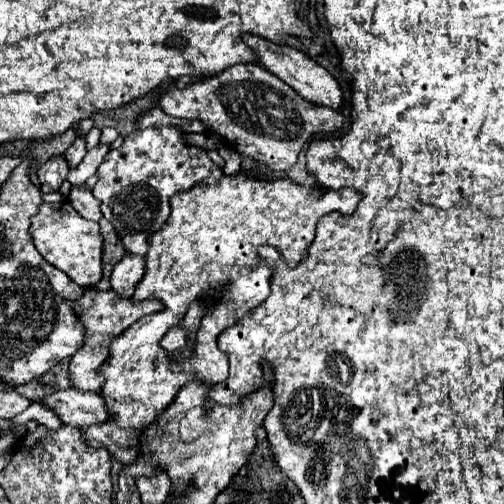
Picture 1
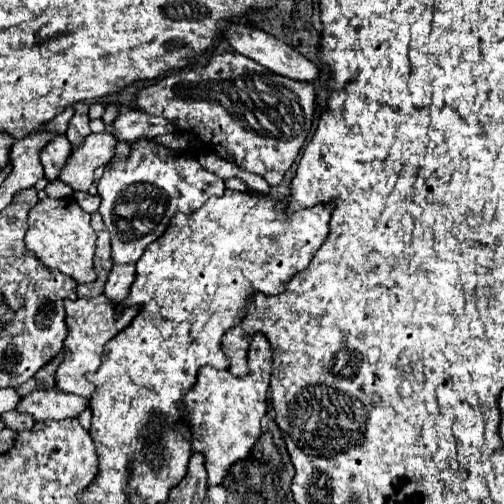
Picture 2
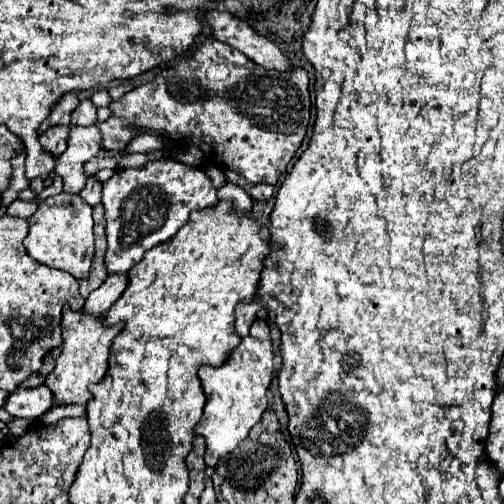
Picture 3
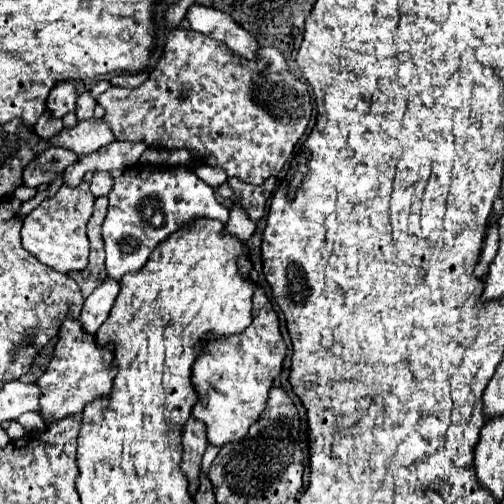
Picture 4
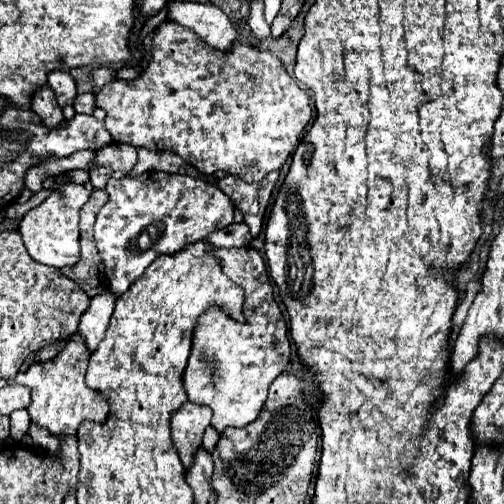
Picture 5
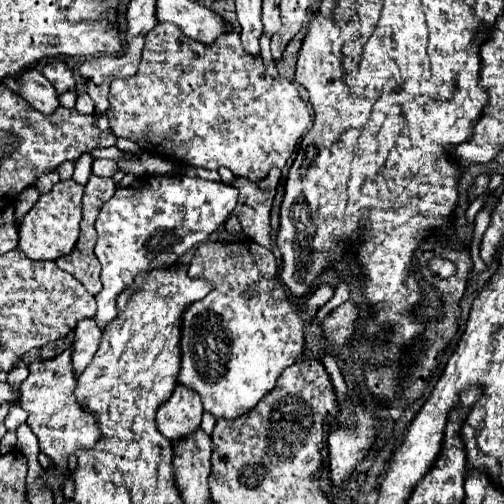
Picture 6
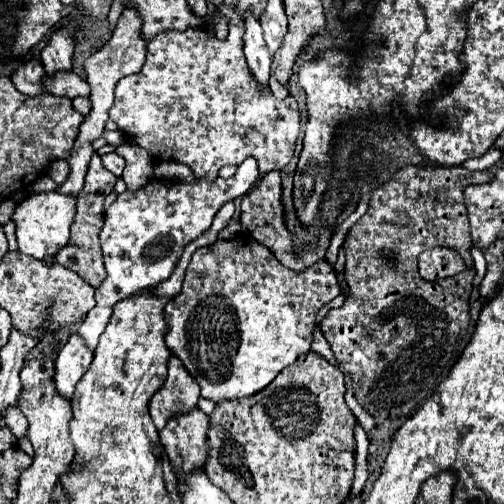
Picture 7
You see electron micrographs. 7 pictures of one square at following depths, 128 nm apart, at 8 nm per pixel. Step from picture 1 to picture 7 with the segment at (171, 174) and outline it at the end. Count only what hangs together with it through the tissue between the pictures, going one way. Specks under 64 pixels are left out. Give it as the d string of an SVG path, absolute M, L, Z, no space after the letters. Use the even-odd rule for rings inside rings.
M246 158L238 172L224 180L196 180L196 182L176 182L176 180L150 180L144 188L136 192L122 192L112 206L104 212L104 226L100 230L100 246L104 256L106 278L96 290L96 308L84 318L78 334L94 350L98 338L104 332L112 316L112 306L136 292L158 286L168 280L178 264L186 244L196 240L202 232L212 226L216 212L230 200L244 196L258 180L258 166L254 158Z

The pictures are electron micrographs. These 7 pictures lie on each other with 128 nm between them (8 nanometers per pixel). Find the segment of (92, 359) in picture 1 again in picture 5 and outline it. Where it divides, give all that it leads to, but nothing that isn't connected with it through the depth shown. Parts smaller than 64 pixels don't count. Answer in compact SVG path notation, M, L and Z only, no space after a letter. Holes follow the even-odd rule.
M76 332L76 336L68 338L68 344L48 362L40 362L30 366L28 372L20 372L12 382L32 388L32 404L28 406L28 414L32 422L46 428L54 436L68 436L74 434L78 424L82 420L104 422L108 416L108 398L104 398L100 392L86 386L86 370L88 370L88 346L84 344L84 338Z

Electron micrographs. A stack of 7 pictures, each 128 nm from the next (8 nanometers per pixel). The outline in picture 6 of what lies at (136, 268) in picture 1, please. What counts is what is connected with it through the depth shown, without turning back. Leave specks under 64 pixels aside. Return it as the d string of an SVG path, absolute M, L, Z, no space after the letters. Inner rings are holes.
M94 318L80 320L80 324L74 330L74 344L72 344L72 348L74 348L72 366L78 374L84 372L84 368L94 358L98 344L100 344L100 338L102 338L102 328L96 324Z

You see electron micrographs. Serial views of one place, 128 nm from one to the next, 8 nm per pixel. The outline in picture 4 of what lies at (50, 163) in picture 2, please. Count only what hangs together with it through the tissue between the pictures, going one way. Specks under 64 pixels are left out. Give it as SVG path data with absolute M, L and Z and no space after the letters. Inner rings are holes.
M44 112L40 118L38 118L38 122L36 122L36 126L34 126L34 132L42 138L42 140L50 140L52 136L58 136L60 132L62 132L62 120L56 120L56 118L52 118L52 116L48 116L48 112Z

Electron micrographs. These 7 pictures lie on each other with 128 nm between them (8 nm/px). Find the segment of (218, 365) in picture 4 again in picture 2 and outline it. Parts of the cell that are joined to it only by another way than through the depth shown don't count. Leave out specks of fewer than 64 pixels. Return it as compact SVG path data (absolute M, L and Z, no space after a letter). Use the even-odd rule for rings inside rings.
M256 334L248 350L250 374L234 378L230 372L212 372L208 366L200 368L198 380L180 406L184 408L184 420L192 432L192 452L204 454L204 466L208 472L208 486L222 484L232 464L248 458L252 446L260 438L260 420L268 410L268 384L272 374L272 350L264 336Z

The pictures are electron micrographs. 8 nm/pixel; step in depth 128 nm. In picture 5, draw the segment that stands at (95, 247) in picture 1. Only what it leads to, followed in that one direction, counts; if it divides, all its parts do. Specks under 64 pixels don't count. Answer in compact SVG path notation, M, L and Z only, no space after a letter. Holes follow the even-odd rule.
M64 184L56 192L52 192L40 206L34 210L26 212L24 218L20 220L20 234L24 238L24 246L28 254L46 266L54 268L64 268L70 264L76 264L80 260L80 232L78 232L78 222L80 222L80 208L88 202L90 192L80 186L80 184Z

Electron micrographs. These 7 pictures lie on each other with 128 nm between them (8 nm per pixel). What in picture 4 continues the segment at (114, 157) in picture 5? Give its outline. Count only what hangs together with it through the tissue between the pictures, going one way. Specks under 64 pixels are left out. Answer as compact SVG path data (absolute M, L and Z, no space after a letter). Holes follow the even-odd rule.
M112 142L96 152L80 156L72 166L64 170L64 182L68 186L78 186L82 176L92 170L122 170L137 164L147 146L142 142Z

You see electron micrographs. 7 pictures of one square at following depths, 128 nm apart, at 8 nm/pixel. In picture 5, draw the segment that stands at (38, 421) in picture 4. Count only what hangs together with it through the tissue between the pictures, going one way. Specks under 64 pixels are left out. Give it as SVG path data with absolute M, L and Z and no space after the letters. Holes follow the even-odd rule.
M30 424L28 434L30 434L30 438L32 438L32 442L36 446L42 446L42 448L46 448L50 452L56 452L56 442L58 440L50 432L44 432L44 428L36 428L36 424Z

